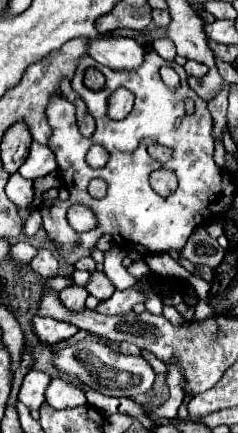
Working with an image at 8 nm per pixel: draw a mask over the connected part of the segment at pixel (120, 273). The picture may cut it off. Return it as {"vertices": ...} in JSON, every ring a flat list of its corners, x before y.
{"vertices":[[110,249,104,255,104,271,108,275,108,279,116,285,116,289,130,289,138,285,138,279,132,277,124,267,122,267,122,259,126,257,124,249]]}

